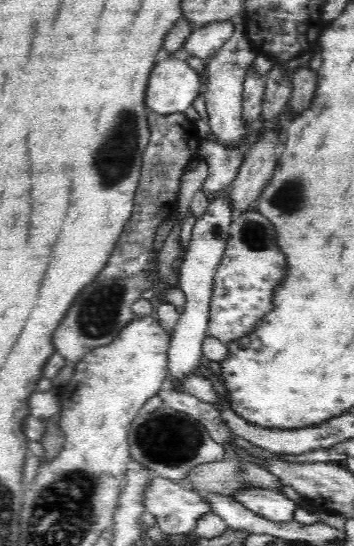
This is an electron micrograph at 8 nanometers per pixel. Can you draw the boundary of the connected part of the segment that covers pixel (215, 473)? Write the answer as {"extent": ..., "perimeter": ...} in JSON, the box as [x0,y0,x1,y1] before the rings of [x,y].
{"extent":[183,460,284,496],"perimeter":[[[224,460],[193,467],[183,485],[196,491],[233,496],[245,487],[265,487],[281,492],[284,483],[263,465]]]}

